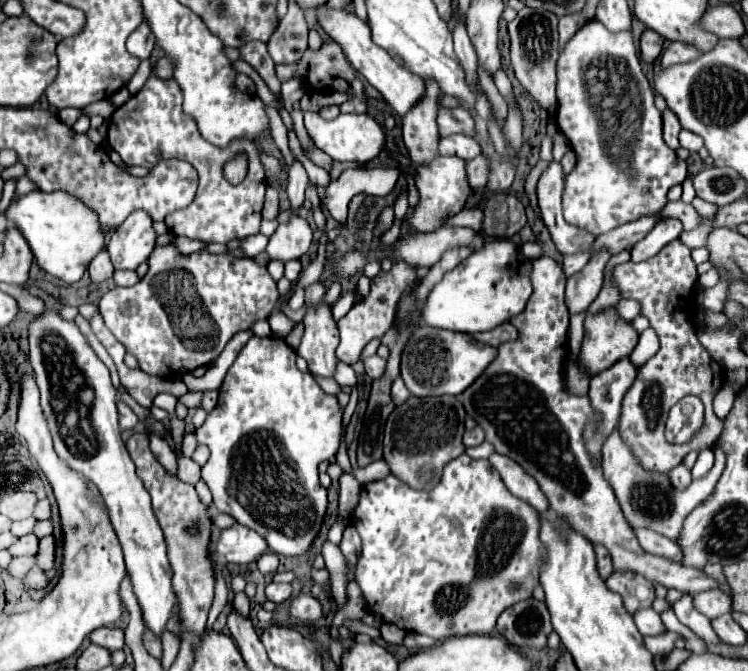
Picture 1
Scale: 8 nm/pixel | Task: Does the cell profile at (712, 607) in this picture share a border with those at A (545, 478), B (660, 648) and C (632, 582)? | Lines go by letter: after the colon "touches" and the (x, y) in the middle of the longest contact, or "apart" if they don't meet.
A: touches (705, 589)
B: apart
C: apart

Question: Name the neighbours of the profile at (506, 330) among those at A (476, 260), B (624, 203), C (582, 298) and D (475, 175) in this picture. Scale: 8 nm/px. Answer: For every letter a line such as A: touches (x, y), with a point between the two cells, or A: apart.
A: touches (491, 329)
B: apart
C: apart
D: apart

